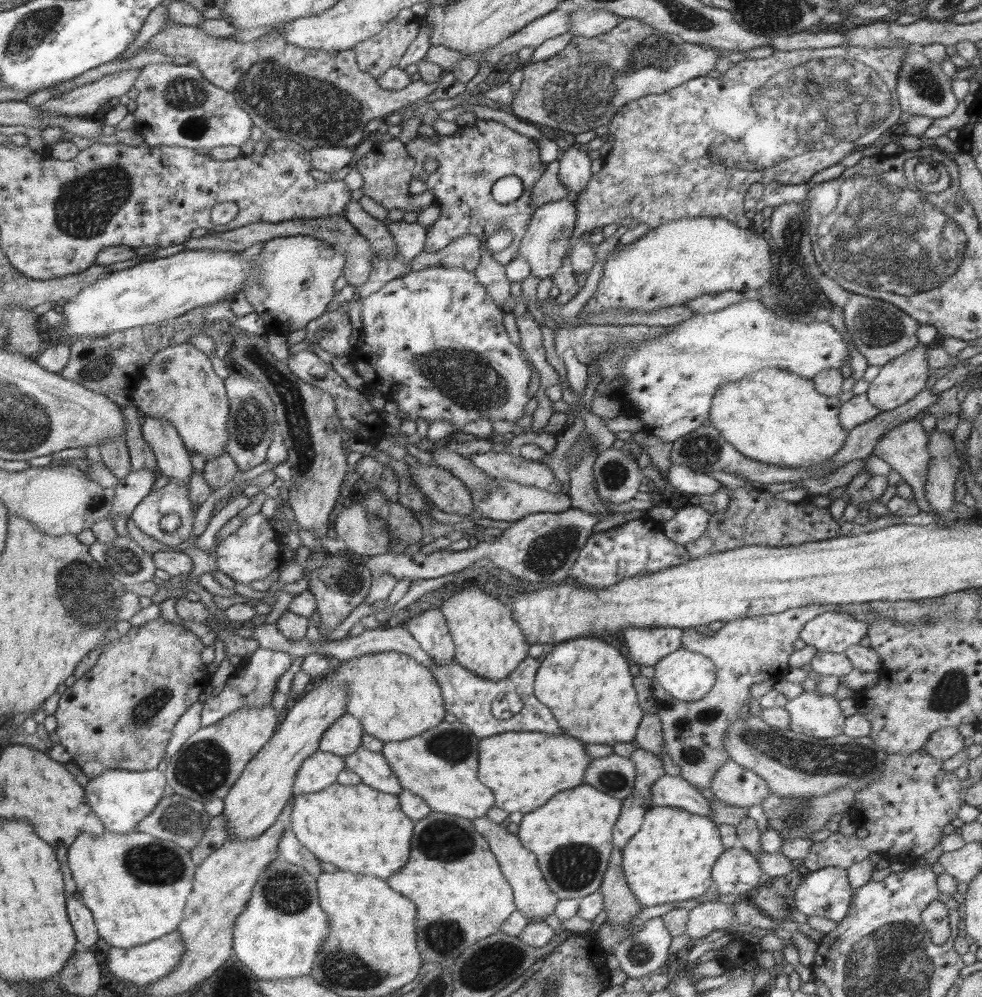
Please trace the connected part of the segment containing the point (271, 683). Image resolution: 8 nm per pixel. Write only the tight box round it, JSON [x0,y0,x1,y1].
[201,647,294,726]

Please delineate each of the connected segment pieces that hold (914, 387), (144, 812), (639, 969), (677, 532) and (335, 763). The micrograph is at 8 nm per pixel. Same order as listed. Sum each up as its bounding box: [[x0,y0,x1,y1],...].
[[867,343,931,411],[84,768,166,834],[613,917,673,978],[662,503,711,545],[293,751,346,794]]

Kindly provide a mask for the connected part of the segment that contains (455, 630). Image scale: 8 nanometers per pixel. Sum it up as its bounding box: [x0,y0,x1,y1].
[441,585,530,682]

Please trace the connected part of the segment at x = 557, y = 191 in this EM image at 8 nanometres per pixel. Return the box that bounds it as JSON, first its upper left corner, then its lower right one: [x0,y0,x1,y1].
[530,160,569,207]

